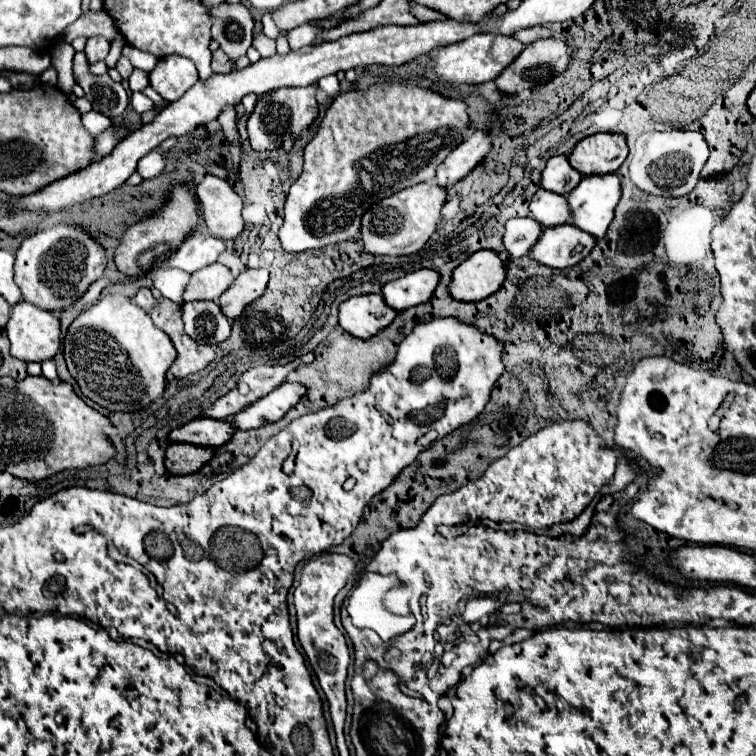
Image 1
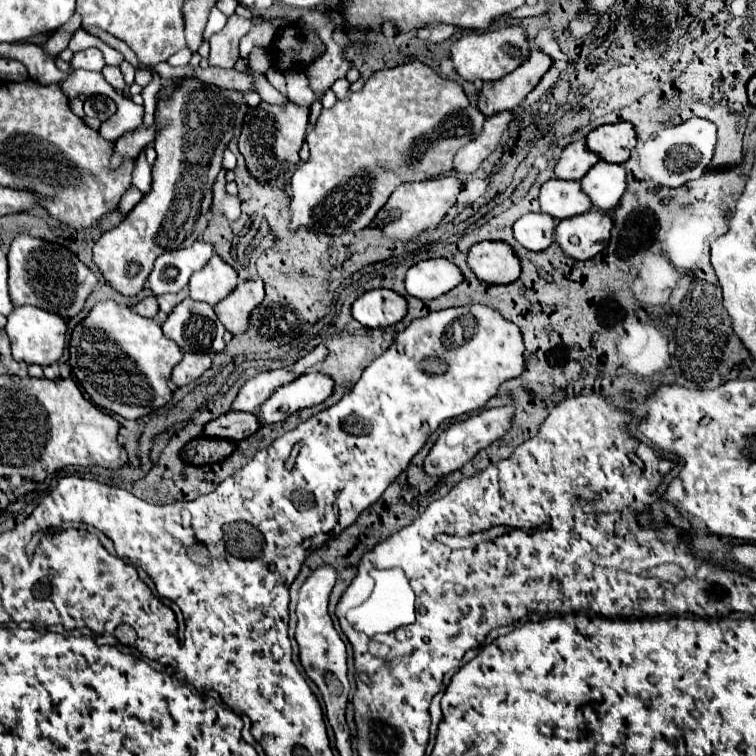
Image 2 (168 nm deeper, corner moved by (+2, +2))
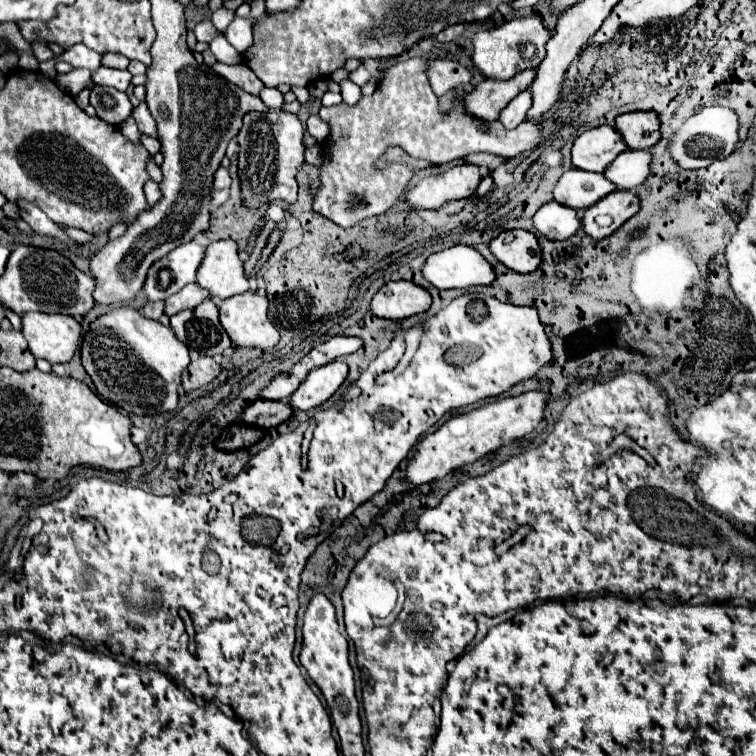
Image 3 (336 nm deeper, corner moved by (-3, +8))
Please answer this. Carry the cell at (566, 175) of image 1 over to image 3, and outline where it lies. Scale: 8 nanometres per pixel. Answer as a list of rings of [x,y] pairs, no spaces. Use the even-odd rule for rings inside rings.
[[[599,126],[577,136],[571,156],[573,166],[587,172],[603,172],[623,150],[623,138],[613,126]]]

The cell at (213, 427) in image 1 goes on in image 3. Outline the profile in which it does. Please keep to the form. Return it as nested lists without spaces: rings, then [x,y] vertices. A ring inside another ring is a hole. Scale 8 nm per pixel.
[[[255,400],[253,404],[249,404],[243,410],[241,420],[245,424],[249,424],[249,426],[265,430],[265,428],[279,426],[291,414],[293,414],[293,408],[287,402],[279,402],[279,400]]]

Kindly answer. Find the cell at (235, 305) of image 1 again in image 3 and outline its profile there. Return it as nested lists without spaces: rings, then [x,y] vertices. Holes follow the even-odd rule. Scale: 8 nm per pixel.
[[[249,290],[221,302],[221,324],[235,346],[267,350],[279,342],[279,332],[267,318],[267,306],[269,302],[263,290]]]

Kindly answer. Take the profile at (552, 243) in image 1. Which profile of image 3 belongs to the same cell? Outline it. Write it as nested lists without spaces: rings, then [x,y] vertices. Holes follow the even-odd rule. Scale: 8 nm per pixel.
[[[615,190],[599,204],[585,210],[581,224],[589,238],[603,240],[619,230],[639,210],[639,198],[627,190]]]

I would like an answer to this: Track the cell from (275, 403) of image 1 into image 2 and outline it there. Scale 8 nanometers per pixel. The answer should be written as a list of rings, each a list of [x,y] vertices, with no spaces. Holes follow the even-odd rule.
[[[306,372],[288,386],[282,386],[264,402],[264,406],[258,410],[258,418],[262,424],[274,424],[286,420],[290,414],[316,406],[324,402],[334,390],[334,380],[322,372]]]

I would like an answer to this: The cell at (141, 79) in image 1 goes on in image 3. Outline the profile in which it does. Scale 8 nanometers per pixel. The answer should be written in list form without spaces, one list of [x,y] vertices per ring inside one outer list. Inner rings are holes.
[[[103,54],[103,64],[105,66],[111,66],[111,68],[125,70],[129,66],[129,58],[125,58],[121,54]]]

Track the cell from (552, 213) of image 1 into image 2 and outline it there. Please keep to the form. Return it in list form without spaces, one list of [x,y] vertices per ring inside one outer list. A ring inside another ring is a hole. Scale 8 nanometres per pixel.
[[[548,180],[540,190],[542,212],[550,214],[556,220],[572,218],[584,214],[592,208],[592,200],[584,194],[580,182],[576,180]]]

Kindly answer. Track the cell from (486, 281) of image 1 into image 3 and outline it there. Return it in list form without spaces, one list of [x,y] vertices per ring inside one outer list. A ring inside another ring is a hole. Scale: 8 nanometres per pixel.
[[[505,230],[489,242],[493,256],[513,272],[533,272],[541,262],[541,248],[535,234],[527,230]]]

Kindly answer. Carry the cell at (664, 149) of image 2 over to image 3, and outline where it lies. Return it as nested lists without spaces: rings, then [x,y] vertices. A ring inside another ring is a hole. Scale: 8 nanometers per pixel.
[[[723,106],[703,108],[683,122],[683,126],[671,136],[667,150],[669,150],[671,158],[685,170],[705,168],[709,164],[713,164],[715,160],[729,156],[735,150],[737,128],[739,128],[739,120],[737,120],[737,114],[733,110],[723,108]]]

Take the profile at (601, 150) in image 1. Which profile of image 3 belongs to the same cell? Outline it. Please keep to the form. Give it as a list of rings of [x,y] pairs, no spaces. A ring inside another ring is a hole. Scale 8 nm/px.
[[[655,112],[621,114],[615,120],[615,128],[629,150],[647,150],[659,140],[659,118]]]

